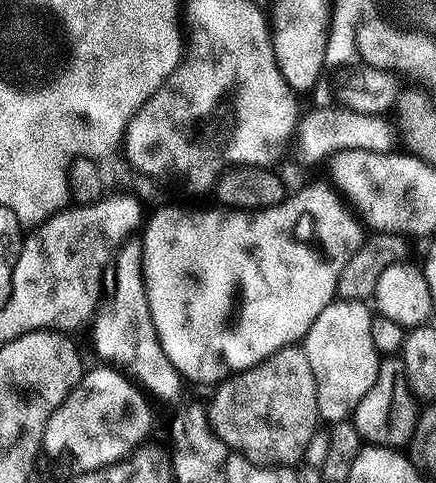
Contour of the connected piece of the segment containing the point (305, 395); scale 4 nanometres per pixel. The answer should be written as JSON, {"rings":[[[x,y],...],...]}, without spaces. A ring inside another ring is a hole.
{"rings":[[[289,346],[278,350],[269,360],[251,365],[247,372],[237,375],[235,380],[241,389],[224,389],[224,386],[220,386],[212,396],[212,405],[208,408],[208,416],[206,415],[211,431],[224,442],[245,440],[243,455],[257,462],[263,462],[268,466],[299,465],[303,461],[307,443],[318,430],[320,420],[314,370],[310,370],[310,358],[306,358],[303,347]],[[224,403],[232,404],[232,412],[236,415],[236,420],[228,420]]]}

